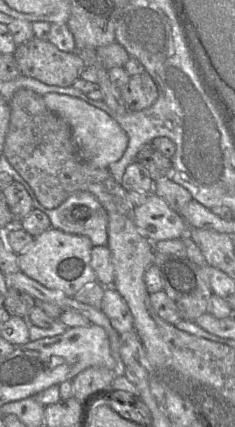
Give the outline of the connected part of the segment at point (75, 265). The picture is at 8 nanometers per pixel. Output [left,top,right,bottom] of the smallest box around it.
[18,228,97,297]

